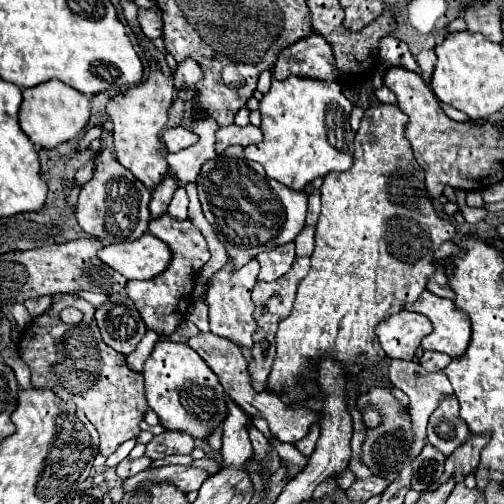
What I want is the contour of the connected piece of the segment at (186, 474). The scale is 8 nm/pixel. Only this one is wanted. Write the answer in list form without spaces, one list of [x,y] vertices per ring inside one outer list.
[[[162,466],[162,468],[150,468],[135,476],[130,477],[122,484],[124,492],[135,491],[147,482],[172,482],[178,490],[190,492],[198,490],[202,482],[208,478],[204,470],[192,468],[192,466]]]

